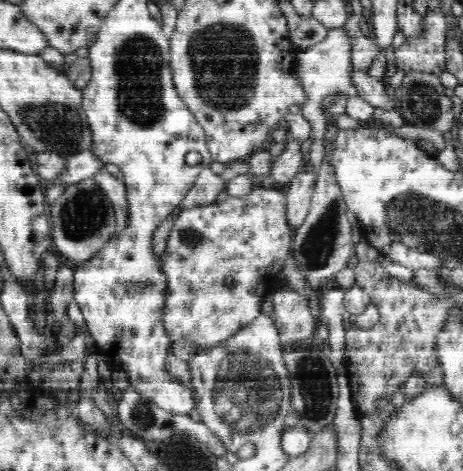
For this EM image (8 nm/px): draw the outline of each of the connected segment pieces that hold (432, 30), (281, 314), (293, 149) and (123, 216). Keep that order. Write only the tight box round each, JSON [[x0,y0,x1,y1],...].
[[395,9,447,76],[272,287,316,343],[269,138,306,183],[93,167,130,229]]

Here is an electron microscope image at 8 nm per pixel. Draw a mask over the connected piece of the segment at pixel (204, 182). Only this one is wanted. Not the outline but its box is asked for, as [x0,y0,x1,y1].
[188,167,227,208]

